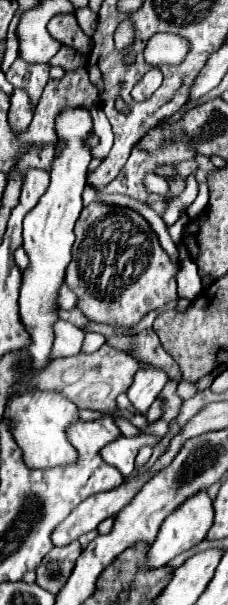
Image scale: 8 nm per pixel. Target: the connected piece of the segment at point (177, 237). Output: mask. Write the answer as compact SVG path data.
M184 210L184 212L182 212L182 216L180 216L180 219L172 226L168 227L169 234L172 236L172 240L174 240L176 244L182 240L184 226L186 226L188 222L190 222L190 218L188 218L188 214L186 214L186 210Z

